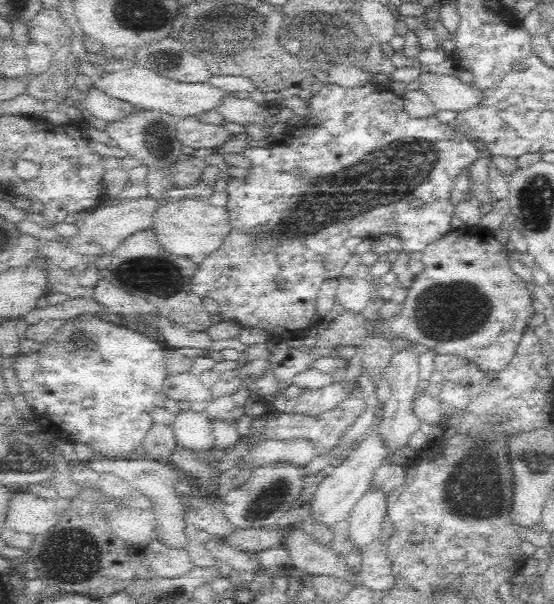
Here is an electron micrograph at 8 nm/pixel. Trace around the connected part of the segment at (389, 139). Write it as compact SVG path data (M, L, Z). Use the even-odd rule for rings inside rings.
M373 81L366 82L356 88L347 88L336 83L328 83L322 85L320 91L310 100L310 109L312 109L312 115L310 119L305 121L305 131L301 138L292 138L288 144L278 144L272 147L263 147L260 144L253 144L251 148L247 148L243 151L243 156L250 159L252 164L251 170L249 170L246 179L238 180L233 178L228 184L226 189L229 195L227 201L227 212L230 213L231 227L242 227L242 231L252 231L250 227L256 227L258 231L260 229L270 229L272 233L282 233L280 235L280 243L278 247L274 249L274 253L254 253L254 255L246 255L242 263L236 263L234 267L198 267L197 273L192 277L192 291L199 295L202 299L209 297L218 304L219 316L223 321L236 320L241 323L246 329L253 327L259 327L264 329L269 337L281 338L281 339L296 339L298 337L306 337L304 330L308 329L312 325L318 323L317 315L317 301L318 291L325 281L328 279L336 278L341 274L341 270L344 269L346 264L346 258L356 250L356 241L360 241L361 238L370 237L378 238L380 235L393 235L400 234L402 236L403 249L408 253L423 252L423 250L432 244L438 237L444 236L446 233L452 231L450 223L452 223L452 217L455 216L455 205L452 199L452 190L458 173L462 172L464 168L471 164L478 155L478 149L474 146L474 142L466 136L456 132L454 126L451 123L446 124L438 121L435 116L427 117L424 119L418 119L417 117L410 117L408 113L404 111L402 100L396 93L390 91L388 86L382 86L379 83ZM293 168L303 168L303 174L295 176L291 171ZM417 195L425 199L423 208L410 208L408 204L408 197ZM275 276L284 276L288 280L287 288L280 292L274 288L274 284L271 280Z

